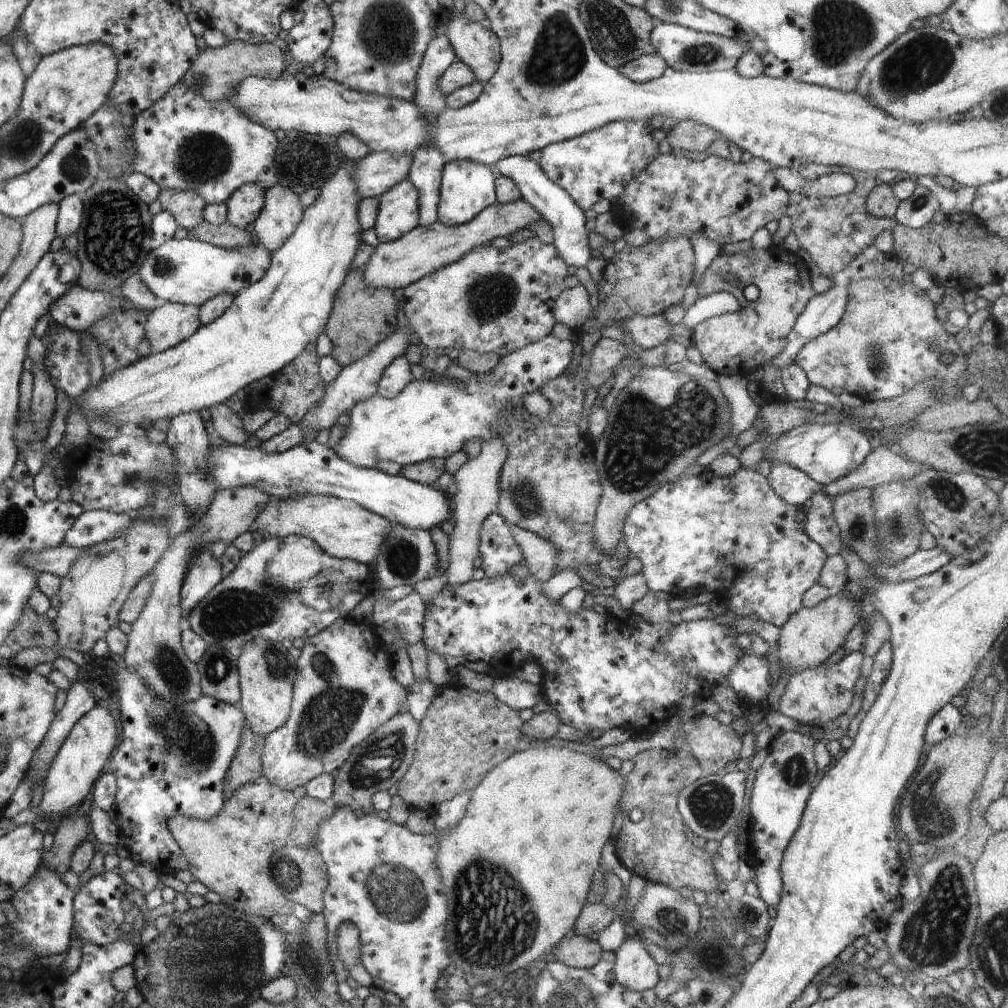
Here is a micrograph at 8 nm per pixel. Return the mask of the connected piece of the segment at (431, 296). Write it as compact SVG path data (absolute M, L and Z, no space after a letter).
M538 237L512 244L500 250L492 245L476 248L466 256L412 282L402 290L403 309L411 334L429 351L438 348L463 348L479 353L494 353L501 357L538 342L552 332L555 302L565 289L568 265L553 244L544 244Z

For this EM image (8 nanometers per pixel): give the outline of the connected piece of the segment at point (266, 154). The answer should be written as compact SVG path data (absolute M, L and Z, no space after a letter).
M178 81L175 86L172 86L168 91L168 94L165 94L164 98L157 100L150 109L144 110L143 113L137 114L133 119L131 119L131 125L132 127L130 130L133 134L132 144L135 146L134 149L136 151L134 153L135 160L132 161L130 171L144 174L144 176L152 178L152 180L154 180L161 189L192 190L192 192L200 194L200 196L204 198L205 204L208 205L226 203L230 198L230 195L235 190L239 190L239 188L245 184L259 184L262 188L267 190L278 183L276 178L277 168L275 166L274 158L274 156L276 156L276 148L278 148L278 138L276 138L276 134L271 130L266 130L266 127L262 126L262 124L248 120L248 116L246 116L246 114L242 114L234 104L230 104L227 100L212 102L204 100L204 98L202 98L198 93L194 94L191 88L182 84L182 81Z

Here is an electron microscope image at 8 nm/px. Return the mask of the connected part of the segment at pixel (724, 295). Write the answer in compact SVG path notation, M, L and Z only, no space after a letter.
M720 291L710 296L699 296L698 300L688 310L685 310L682 323L691 332L694 332L694 328L707 318L718 315L734 315L739 312L740 308L740 303L732 293Z

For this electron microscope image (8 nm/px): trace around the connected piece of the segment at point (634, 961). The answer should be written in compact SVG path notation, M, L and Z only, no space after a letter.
M628 938L615 952L614 978L624 988L642 992L658 984L658 964L650 956L642 938Z

